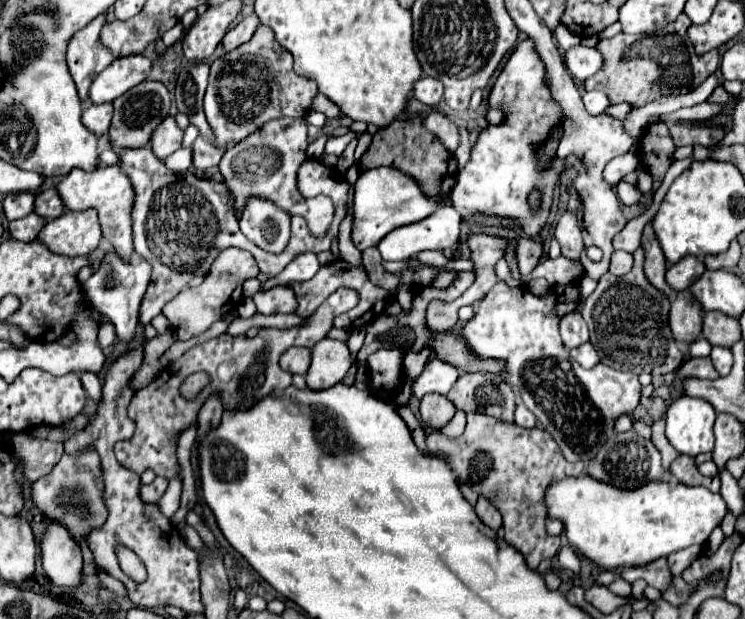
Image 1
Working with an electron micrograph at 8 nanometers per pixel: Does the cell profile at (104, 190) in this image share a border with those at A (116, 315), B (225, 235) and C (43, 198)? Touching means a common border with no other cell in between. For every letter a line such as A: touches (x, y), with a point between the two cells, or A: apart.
A: touches (118, 253)
B: touches (132, 205)
C: touches (60, 196)

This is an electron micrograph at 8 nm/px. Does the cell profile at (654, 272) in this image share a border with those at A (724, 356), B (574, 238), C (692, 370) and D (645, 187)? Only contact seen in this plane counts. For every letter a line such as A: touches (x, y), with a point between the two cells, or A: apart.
A: apart
B: apart
C: apart
D: apart

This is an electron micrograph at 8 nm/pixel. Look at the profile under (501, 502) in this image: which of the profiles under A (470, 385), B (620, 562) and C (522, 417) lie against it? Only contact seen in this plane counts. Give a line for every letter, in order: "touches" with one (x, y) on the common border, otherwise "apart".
A: touches (490, 416)
B: touches (549, 484)
C: touches (524, 427)

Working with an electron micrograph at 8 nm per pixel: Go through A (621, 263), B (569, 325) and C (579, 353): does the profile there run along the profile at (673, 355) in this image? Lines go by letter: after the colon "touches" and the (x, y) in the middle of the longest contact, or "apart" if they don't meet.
A: touches (627, 272)
B: touches (586, 324)
C: touches (595, 350)

